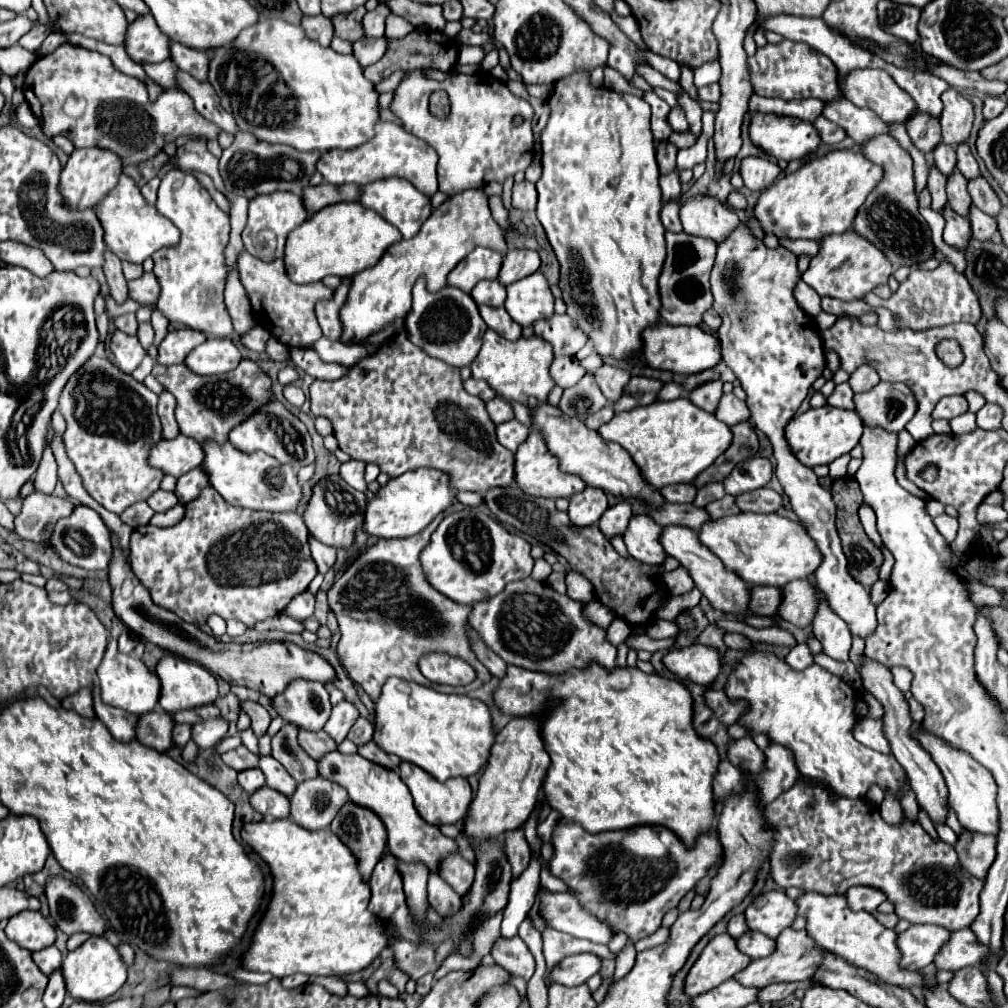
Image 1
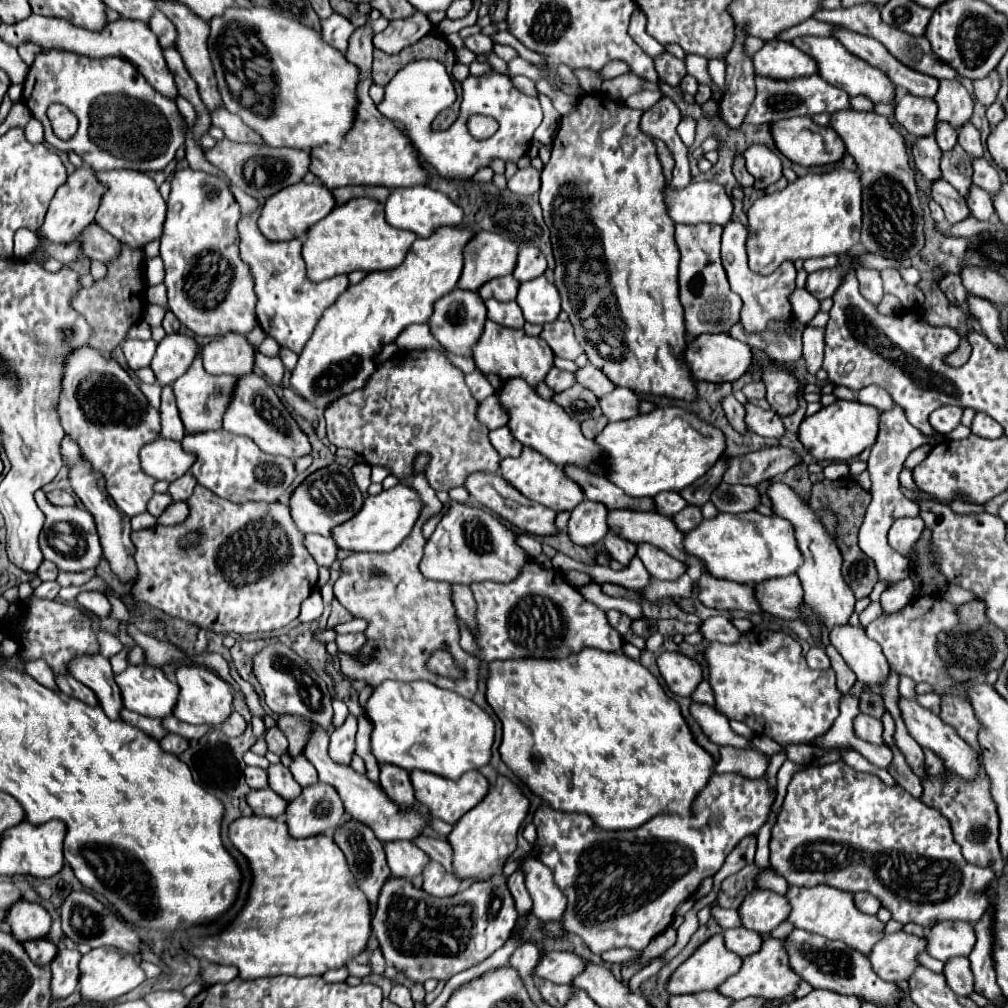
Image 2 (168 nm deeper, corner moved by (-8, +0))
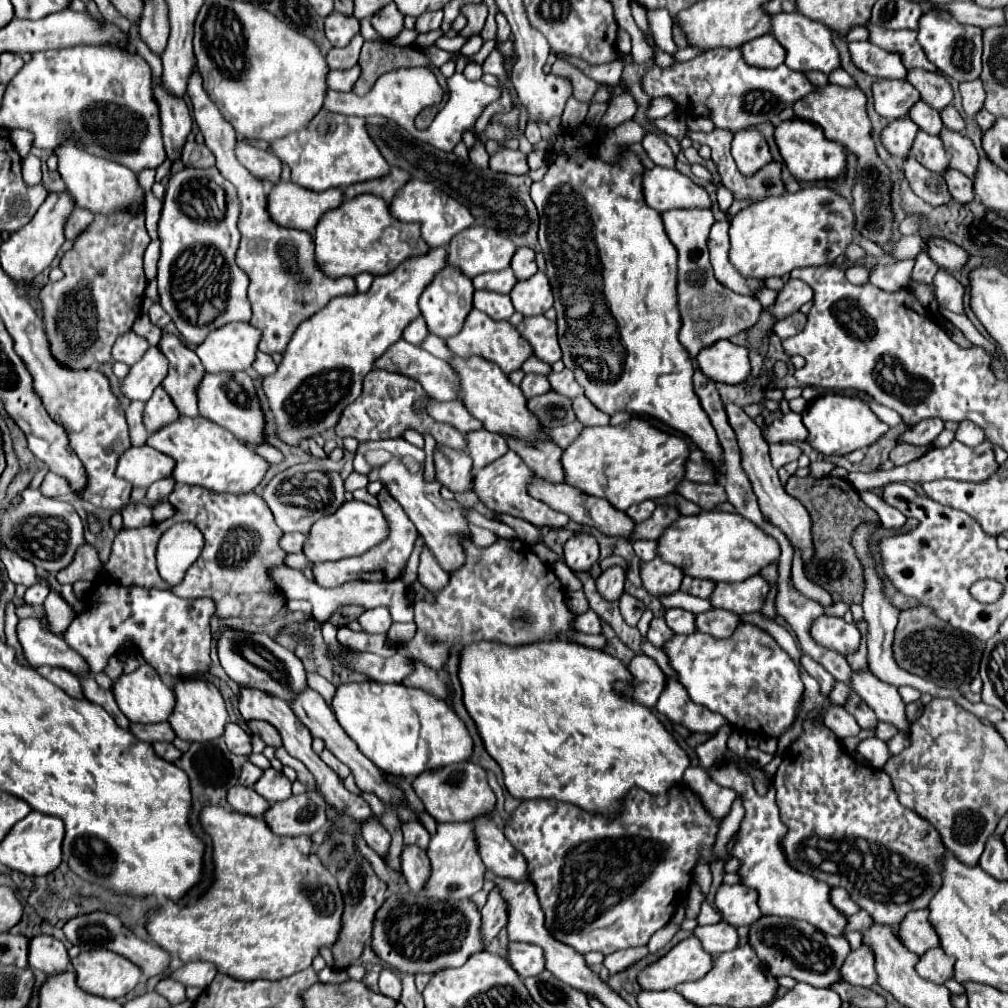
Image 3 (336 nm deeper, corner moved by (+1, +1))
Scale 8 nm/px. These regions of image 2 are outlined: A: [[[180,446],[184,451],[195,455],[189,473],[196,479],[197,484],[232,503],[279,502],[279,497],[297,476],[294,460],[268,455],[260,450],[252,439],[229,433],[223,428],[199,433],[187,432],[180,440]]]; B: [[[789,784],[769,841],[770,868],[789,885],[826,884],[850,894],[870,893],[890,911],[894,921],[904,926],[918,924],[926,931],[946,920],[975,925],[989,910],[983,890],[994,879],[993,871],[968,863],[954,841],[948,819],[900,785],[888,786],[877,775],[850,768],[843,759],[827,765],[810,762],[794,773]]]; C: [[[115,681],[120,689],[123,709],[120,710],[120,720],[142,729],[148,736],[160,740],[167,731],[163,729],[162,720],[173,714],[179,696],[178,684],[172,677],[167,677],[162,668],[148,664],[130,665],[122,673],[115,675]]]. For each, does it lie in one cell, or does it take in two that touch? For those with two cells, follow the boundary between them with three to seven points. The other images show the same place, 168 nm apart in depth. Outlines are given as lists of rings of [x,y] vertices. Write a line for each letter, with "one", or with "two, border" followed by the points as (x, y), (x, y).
A: one
B: one
C: two, border (123, 708), (128, 708), (141, 715), (161, 720)

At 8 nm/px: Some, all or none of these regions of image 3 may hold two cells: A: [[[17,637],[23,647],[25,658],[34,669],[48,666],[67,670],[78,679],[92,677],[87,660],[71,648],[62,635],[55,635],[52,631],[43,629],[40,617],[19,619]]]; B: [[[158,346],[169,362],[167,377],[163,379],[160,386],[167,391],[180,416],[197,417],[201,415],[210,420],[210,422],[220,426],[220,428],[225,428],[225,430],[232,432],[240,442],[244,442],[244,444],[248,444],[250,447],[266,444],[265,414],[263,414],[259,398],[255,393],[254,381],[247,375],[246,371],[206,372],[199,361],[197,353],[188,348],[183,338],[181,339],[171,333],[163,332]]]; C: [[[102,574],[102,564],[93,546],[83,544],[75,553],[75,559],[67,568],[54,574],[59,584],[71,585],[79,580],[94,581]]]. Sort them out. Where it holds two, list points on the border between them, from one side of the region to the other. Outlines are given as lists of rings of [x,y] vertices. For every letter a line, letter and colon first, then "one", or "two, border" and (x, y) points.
A: one
B: two, border (206, 372), (202, 376), (197, 389), (197, 408), (200, 414)
C: one

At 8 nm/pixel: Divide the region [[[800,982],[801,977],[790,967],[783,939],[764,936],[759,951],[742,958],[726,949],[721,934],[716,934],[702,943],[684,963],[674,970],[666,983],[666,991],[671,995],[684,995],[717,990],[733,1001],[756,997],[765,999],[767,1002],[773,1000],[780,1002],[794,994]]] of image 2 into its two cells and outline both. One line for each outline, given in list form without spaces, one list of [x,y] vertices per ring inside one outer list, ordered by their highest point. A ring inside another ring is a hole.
[[[721,934],[712,935],[684,963],[674,970],[666,983],[666,991],[671,995],[715,991],[717,990],[717,986],[724,983],[728,977],[736,974],[740,966],[742,966],[742,957],[726,949]]]
[[[764,936],[759,951],[742,958],[742,966],[739,971],[717,986],[717,992],[733,1001],[756,997],[765,999],[767,1002],[773,1000],[780,1002],[786,1000],[792,993],[794,994],[800,982],[801,977],[790,967],[783,939]]]

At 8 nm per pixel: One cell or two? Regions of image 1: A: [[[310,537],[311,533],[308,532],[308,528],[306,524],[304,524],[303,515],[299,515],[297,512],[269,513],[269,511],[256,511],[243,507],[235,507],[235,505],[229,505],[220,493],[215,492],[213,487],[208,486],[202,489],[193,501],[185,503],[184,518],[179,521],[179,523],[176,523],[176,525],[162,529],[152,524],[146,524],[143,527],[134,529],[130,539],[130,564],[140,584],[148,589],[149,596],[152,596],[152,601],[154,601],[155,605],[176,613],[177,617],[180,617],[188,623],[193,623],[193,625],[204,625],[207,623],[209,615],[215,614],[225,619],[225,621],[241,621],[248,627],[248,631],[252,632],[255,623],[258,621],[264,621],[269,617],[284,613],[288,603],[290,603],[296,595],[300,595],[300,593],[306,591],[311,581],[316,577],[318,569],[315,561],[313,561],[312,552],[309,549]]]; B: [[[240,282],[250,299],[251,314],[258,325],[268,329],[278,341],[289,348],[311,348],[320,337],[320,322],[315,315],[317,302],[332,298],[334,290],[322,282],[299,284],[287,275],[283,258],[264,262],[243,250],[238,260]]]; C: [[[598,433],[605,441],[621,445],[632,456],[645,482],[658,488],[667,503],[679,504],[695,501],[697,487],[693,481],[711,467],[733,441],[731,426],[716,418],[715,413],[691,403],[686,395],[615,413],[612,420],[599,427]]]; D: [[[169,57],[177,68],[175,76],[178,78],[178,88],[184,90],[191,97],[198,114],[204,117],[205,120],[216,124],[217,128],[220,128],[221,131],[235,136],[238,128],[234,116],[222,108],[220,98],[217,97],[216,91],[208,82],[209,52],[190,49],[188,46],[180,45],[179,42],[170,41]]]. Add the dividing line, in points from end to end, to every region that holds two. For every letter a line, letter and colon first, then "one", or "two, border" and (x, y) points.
A: one
B: one
C: two, border (692, 484), (687, 482), (672, 483), (664, 485), (659, 489)
D: two, border (177, 68), (191, 74), (198, 80), (207, 82)

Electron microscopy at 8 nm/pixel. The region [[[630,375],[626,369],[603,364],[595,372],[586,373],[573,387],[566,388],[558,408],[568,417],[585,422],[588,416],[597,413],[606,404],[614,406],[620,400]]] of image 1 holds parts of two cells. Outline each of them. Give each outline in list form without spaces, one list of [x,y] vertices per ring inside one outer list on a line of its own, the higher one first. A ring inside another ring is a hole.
[[[608,363],[593,372],[605,400],[608,400],[608,404],[612,406],[620,400],[621,394],[624,394],[625,385],[628,385],[631,378],[630,375],[630,371]]]
[[[593,372],[586,373],[581,381],[563,391],[558,408],[568,417],[585,422],[588,416],[603,409],[608,404],[598,386]]]

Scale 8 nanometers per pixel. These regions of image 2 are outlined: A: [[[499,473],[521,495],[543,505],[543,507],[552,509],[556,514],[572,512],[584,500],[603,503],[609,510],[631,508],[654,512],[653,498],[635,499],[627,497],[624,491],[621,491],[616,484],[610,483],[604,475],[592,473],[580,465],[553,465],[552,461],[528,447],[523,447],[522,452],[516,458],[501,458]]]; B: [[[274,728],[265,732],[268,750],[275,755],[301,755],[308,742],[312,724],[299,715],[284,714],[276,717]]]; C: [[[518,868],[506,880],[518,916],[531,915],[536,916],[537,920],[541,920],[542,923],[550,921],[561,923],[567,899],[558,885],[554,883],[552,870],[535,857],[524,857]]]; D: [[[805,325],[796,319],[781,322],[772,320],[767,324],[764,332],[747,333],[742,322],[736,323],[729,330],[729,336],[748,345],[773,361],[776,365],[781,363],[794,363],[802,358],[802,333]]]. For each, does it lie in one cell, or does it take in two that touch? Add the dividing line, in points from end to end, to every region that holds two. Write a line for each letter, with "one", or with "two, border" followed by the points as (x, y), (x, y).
A: two, border (562, 466), (563, 472), (579, 486), (585, 499)
B: two, border (277, 725), (277, 728), (284, 735), (288, 743), (289, 752)
C: two, border (517, 869), (523, 874), (523, 881), (532, 902), (530, 914)
D: one

